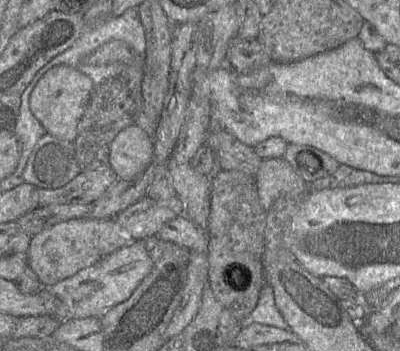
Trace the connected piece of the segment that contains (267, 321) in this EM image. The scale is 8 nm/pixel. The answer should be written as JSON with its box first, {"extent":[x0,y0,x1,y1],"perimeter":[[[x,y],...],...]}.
{"extent":[240,283,289,330],"perimeter":[[[265,283],[262,286],[256,307],[240,322],[242,328],[253,323],[272,326],[282,330],[289,329],[288,323],[276,307],[274,290],[269,284]]]}

